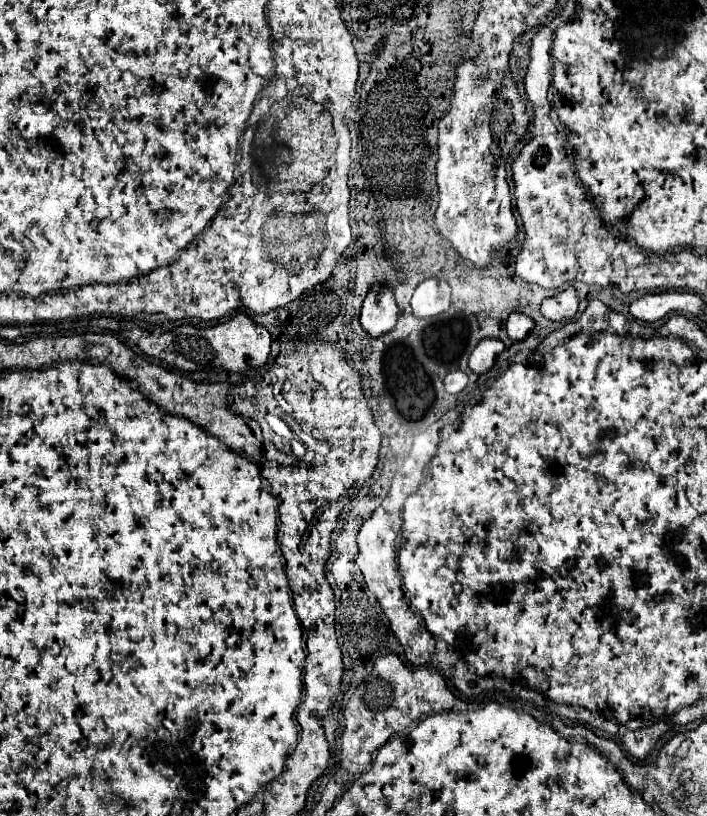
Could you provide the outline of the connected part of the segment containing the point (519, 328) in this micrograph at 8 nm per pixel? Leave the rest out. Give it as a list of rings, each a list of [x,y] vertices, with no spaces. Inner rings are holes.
[[[513,312],[513,314],[509,316],[509,320],[507,320],[507,334],[509,334],[511,340],[521,342],[521,340],[525,340],[525,336],[533,330],[533,326],[535,326],[535,324],[533,324],[531,318],[527,318],[525,314]]]

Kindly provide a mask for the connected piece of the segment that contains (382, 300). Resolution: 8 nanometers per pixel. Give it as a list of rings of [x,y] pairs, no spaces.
[[[373,286],[363,300],[361,326],[371,338],[381,338],[397,324],[399,308],[387,286]]]

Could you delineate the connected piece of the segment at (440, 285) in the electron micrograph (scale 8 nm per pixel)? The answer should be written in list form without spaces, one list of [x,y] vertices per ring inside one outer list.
[[[445,276],[445,280],[443,278],[423,280],[415,288],[415,294],[411,294],[411,300],[409,300],[411,312],[405,312],[405,314],[413,314],[415,318],[433,318],[433,316],[439,316],[439,314],[447,312],[451,308],[451,296],[453,296],[453,286],[449,286],[447,280],[449,280],[449,276]]]

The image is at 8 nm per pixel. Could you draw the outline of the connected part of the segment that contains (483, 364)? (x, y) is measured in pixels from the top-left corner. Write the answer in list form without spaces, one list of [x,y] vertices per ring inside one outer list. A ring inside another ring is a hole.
[[[485,338],[481,340],[475,350],[469,356],[469,368],[477,374],[483,374],[487,370],[491,370],[491,366],[495,364],[495,358],[503,352],[503,342],[497,338]]]

